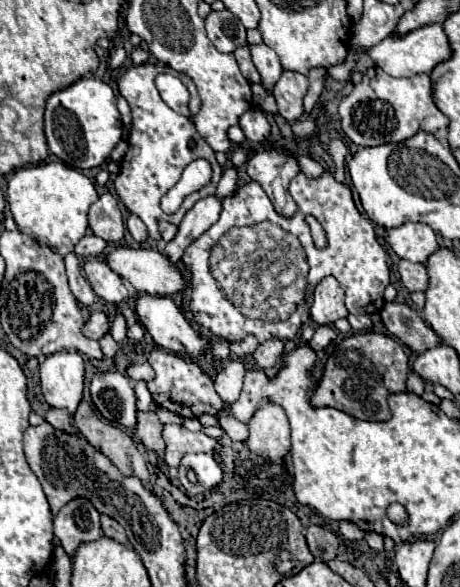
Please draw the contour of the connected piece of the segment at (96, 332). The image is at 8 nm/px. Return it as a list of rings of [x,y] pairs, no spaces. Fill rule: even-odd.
[[[103,313],[91,315],[89,321],[85,323],[85,335],[91,339],[101,339],[105,333],[109,333],[109,319]],[[97,321],[103,321],[103,323],[97,323]]]

